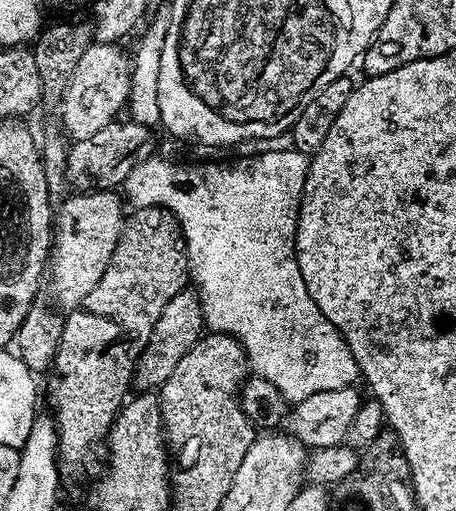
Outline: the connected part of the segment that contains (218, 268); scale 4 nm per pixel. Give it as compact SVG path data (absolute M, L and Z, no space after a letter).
M295 149L288 151L264 151L261 155L252 155L249 159L236 159L233 163L171 163L168 159L153 157L140 163L126 177L122 185L122 195L133 208L142 207L167 207L170 213L180 222L180 232L184 234L184 245L188 253L188 270L191 282L200 283L198 294L201 298L204 313L204 325L209 332L227 333L244 344L244 351L248 355L248 366L255 374L260 375L282 397L288 400L289 404L295 405L303 401L306 397L314 397L314 393L326 393L328 389L342 389L343 387L353 386L360 375L358 365L346 345L346 341L326 321L322 309L314 305L310 293L306 289L306 281L302 281L302 273L298 269L296 260L296 222L300 216L300 198L304 196L304 182L308 176L309 156L303 155Z

